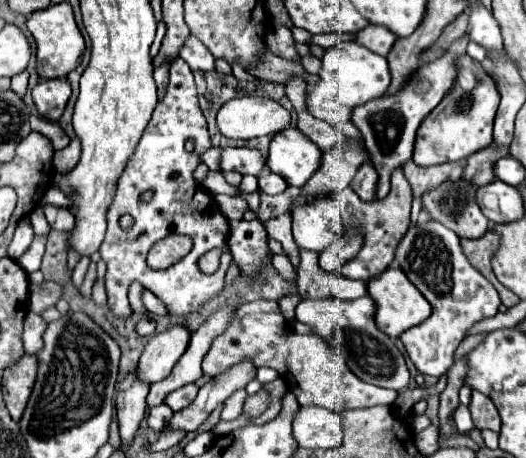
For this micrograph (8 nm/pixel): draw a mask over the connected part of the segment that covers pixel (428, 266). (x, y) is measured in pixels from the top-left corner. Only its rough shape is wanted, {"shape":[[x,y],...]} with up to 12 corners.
{"shape":[[441,223],[409,227],[395,259],[433,307],[403,331],[409,359],[441,377],[495,287]]}

